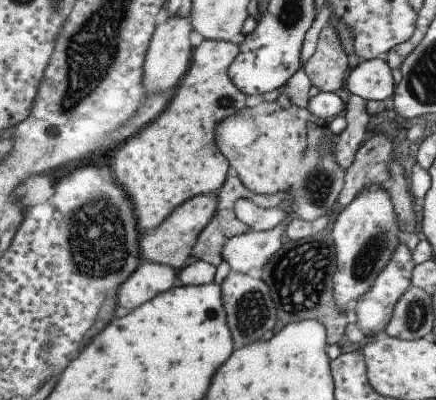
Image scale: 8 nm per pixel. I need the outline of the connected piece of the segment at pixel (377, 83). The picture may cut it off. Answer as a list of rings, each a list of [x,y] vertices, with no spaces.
[[[375,58],[365,60],[348,74],[347,87],[351,94],[384,102],[395,95],[397,85],[387,61]]]

